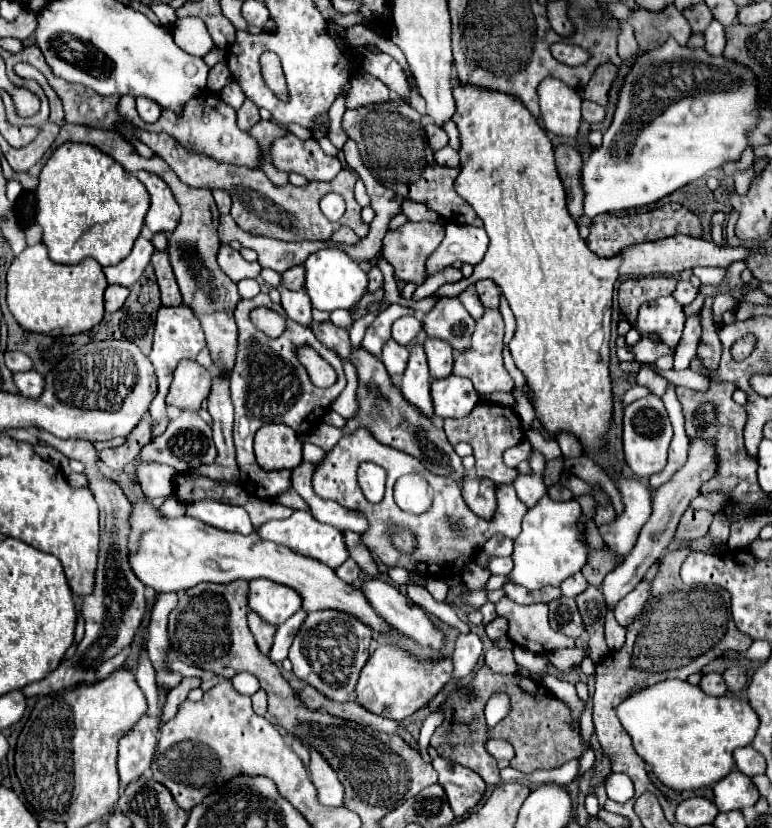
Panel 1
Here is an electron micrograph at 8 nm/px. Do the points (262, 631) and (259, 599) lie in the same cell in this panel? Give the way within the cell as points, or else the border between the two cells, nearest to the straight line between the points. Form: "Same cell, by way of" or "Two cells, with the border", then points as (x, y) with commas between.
Two cells, with the border (248, 611), (253, 611), (255, 614), (257, 614), (257, 616), (261, 617), (261, 620), (264, 620), (265, 622), (268, 622), (270, 625), (277, 627)

